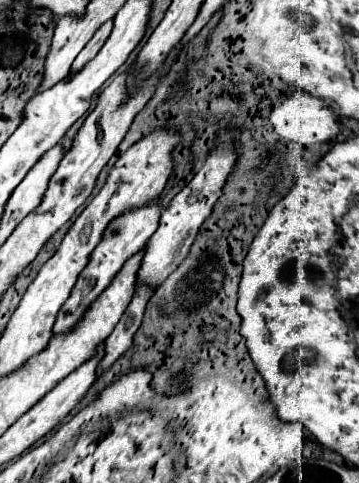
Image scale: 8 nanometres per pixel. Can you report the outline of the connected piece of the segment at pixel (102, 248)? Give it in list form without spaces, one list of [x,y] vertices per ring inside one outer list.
[[[167,187],[157,199],[153,199],[153,201],[149,201],[149,203],[137,207],[137,209],[131,209],[131,211],[125,211],[125,213],[117,215],[107,225],[107,229],[103,231],[101,243],[93,249],[93,253],[89,257],[89,263],[81,271],[81,275],[79,275],[79,279],[77,279],[77,283],[75,283],[71,295],[69,295],[69,299],[59,309],[55,325],[53,325],[53,333],[55,331],[67,331],[67,327],[71,327],[71,323],[75,323],[75,319],[79,319],[79,315],[83,315],[83,307],[87,307],[87,303],[91,303],[91,299],[95,299],[95,295],[101,295],[103,289],[107,289],[107,283],[111,283],[111,279],[119,271],[119,267],[123,267],[123,263],[131,255],[135,255],[139,249],[143,249],[147,245],[149,237],[159,227],[159,217],[161,217],[161,209],[163,209],[161,201],[163,201],[165,193],[167,193]]]

